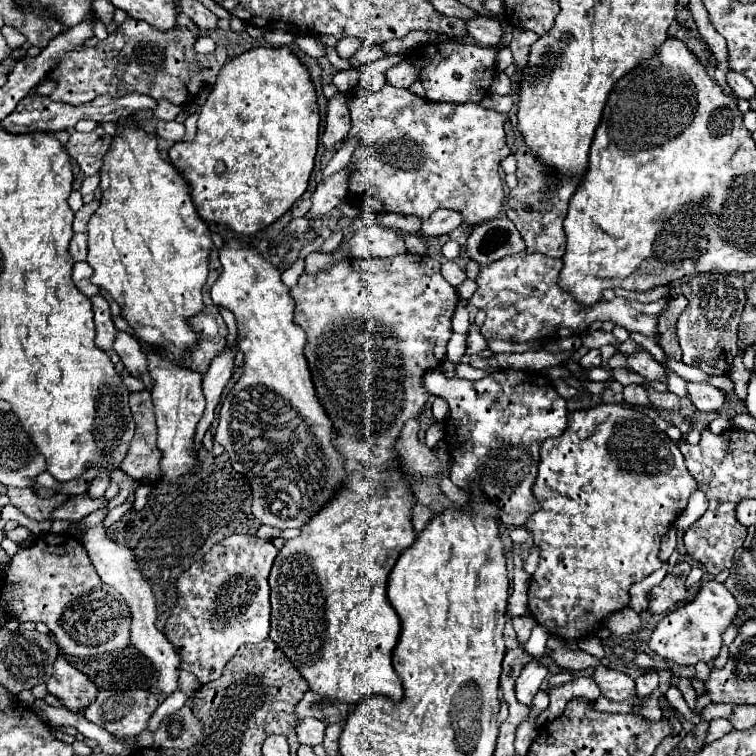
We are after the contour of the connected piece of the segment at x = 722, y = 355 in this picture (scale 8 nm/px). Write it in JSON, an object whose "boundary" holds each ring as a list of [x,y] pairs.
{"boundary":[[[701,273],[693,275],[681,285],[681,293],[689,305],[677,319],[677,339],[683,351],[683,363],[699,367],[707,375],[725,375],[733,367],[733,359],[739,353],[737,327],[745,305],[743,277],[729,273]]]}

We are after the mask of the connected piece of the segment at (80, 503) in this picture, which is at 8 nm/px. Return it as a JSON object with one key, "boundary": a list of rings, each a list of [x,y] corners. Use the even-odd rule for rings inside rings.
{"boundary":[[[77,495],[71,497],[67,503],[63,503],[61,507],[57,507],[51,513],[51,519],[67,519],[71,523],[85,519],[89,513],[97,511],[97,509],[105,509],[107,507],[107,499],[105,497],[89,497],[89,495]]]}

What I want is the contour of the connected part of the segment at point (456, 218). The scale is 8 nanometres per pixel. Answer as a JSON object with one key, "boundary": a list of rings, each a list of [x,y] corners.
{"boundary":[[[437,209],[437,213],[433,213],[429,219],[423,221],[421,235],[425,235],[425,237],[439,237],[439,235],[451,233],[461,223],[463,223],[461,213],[451,211],[451,209]]]}

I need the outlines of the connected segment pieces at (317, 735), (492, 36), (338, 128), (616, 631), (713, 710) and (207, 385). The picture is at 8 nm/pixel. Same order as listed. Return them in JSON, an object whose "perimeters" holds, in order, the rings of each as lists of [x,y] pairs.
{"perimeters":[[[[299,719],[297,721],[297,735],[299,741],[305,745],[321,745],[325,737],[325,723],[319,719]]],[[[475,17],[467,21],[467,31],[473,39],[477,39],[481,45],[501,45],[503,41],[503,27],[499,29],[499,21],[497,19],[489,19],[489,17]]],[[[339,93],[329,101],[329,111],[327,111],[327,125],[323,133],[323,145],[325,149],[337,147],[349,133],[351,121],[349,121],[349,109],[345,103],[345,95]]],[[[621,609],[621,613],[613,613],[605,627],[611,629],[613,635],[627,635],[641,629],[641,617],[633,609]]],[[[709,704],[699,714],[704,720],[710,722],[713,719],[725,718],[729,719],[733,712],[733,705],[729,704]]],[[[225,349],[221,355],[217,355],[209,367],[209,371],[205,373],[203,377],[203,395],[205,395],[205,411],[203,411],[203,417],[201,421],[197,423],[197,431],[195,431],[195,437],[193,437],[193,451],[197,453],[201,443],[203,443],[203,435],[207,433],[207,429],[211,427],[213,423],[213,411],[221,399],[221,393],[227,385],[227,381],[231,379],[231,373],[233,373],[233,353],[229,349]]]]}

